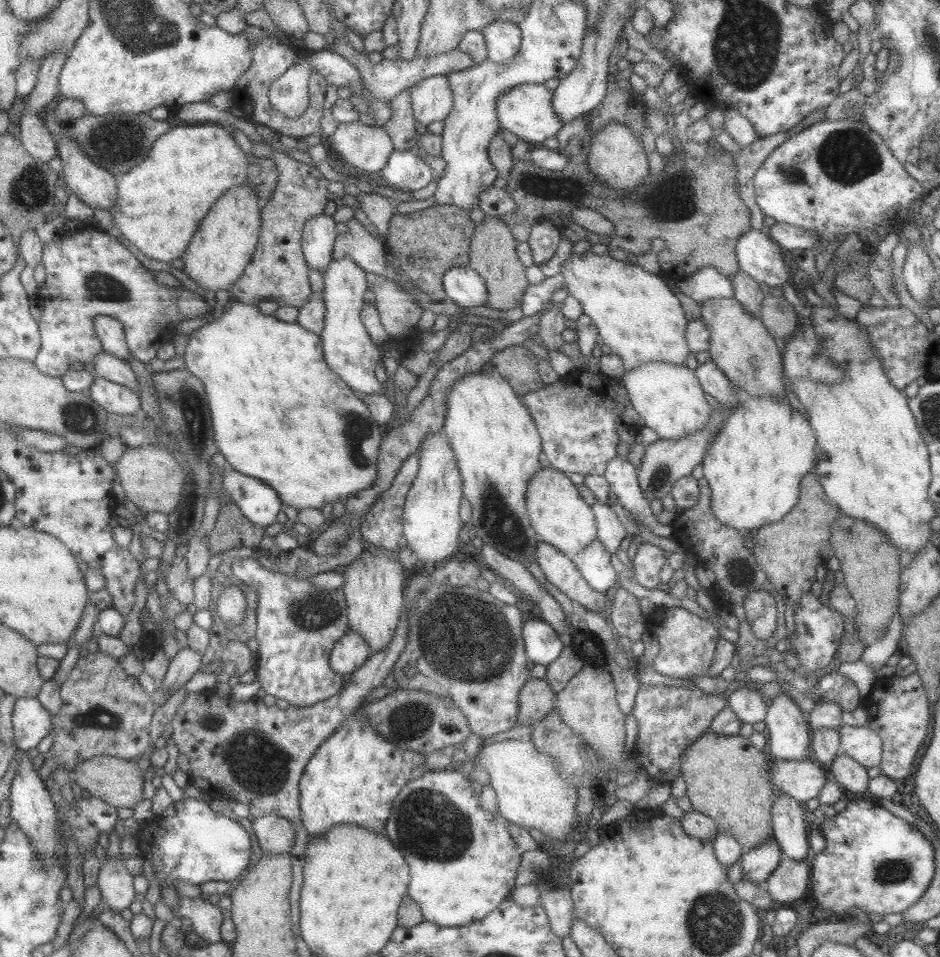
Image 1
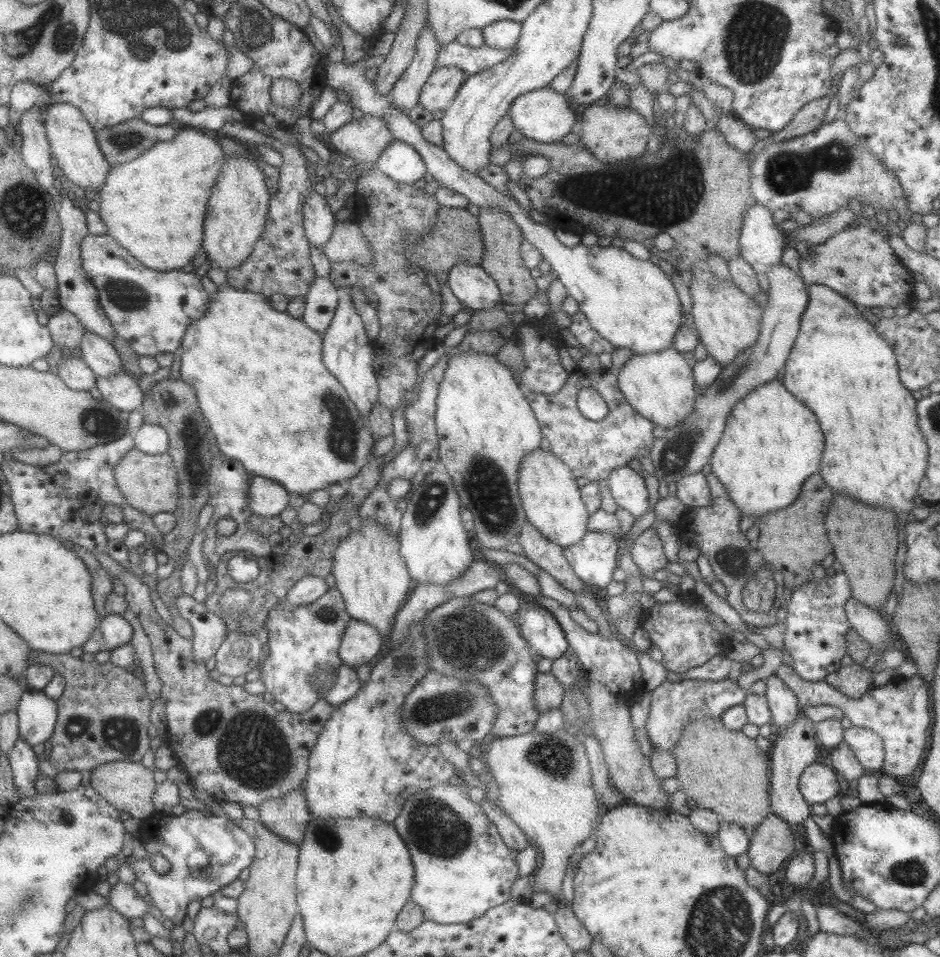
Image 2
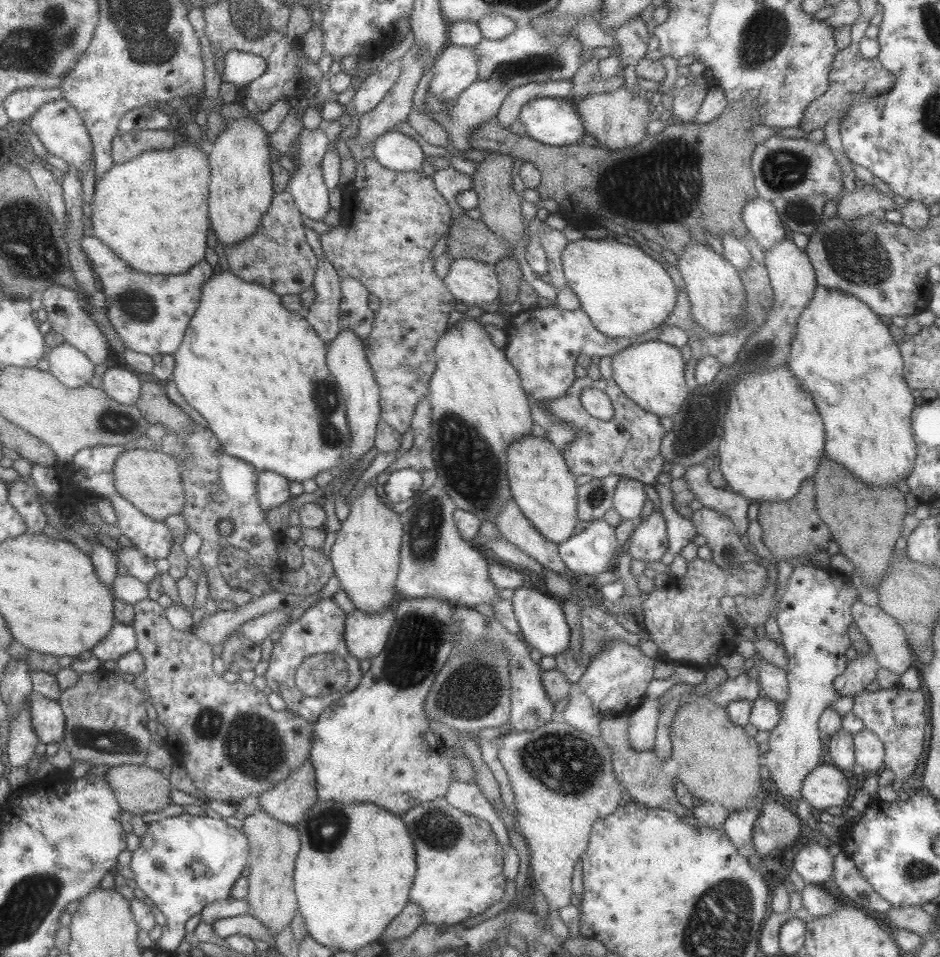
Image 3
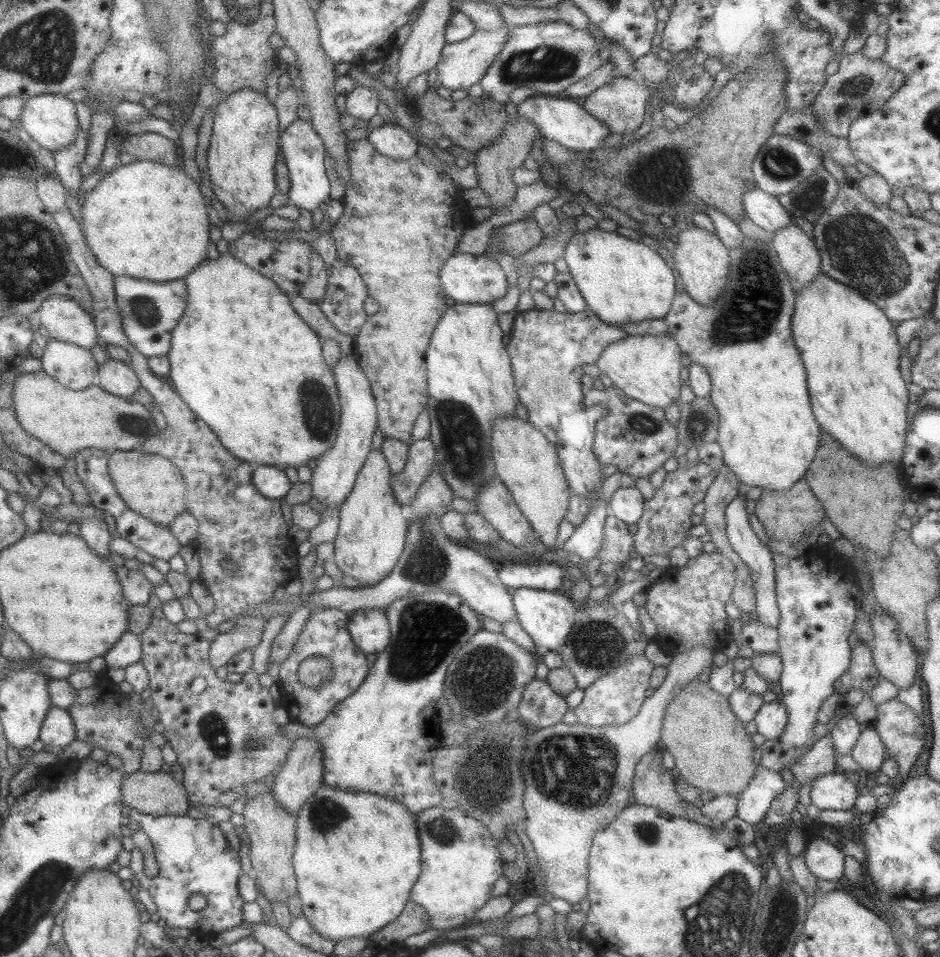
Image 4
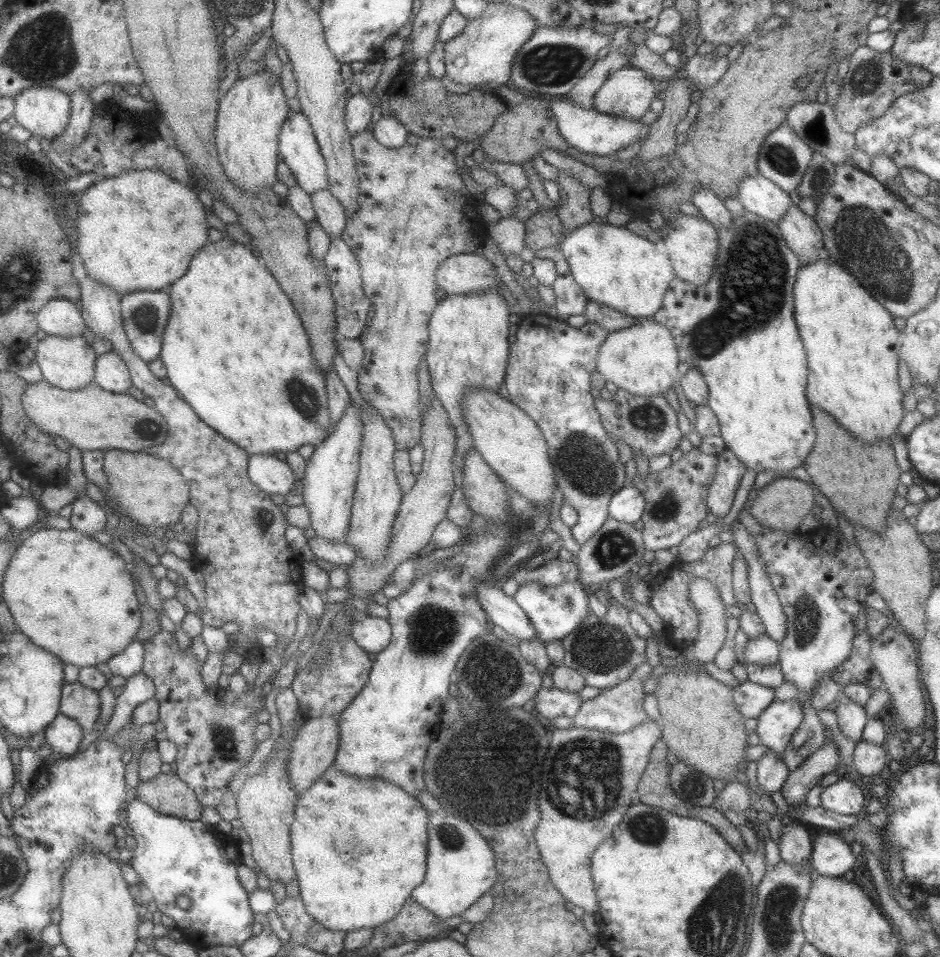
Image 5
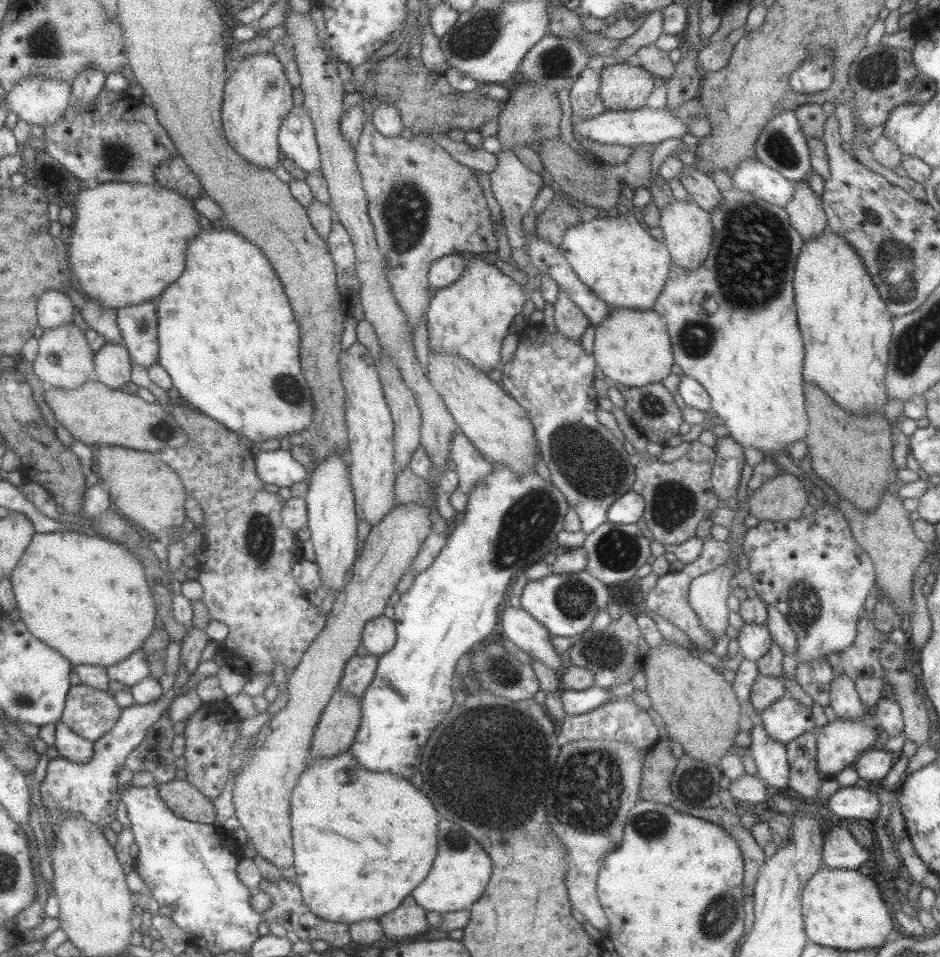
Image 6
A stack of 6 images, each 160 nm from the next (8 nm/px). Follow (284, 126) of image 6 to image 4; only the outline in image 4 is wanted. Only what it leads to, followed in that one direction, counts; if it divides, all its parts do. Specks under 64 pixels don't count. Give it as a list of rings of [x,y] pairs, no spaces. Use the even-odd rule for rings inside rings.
[[[296,118],[288,124],[283,133],[280,133],[278,146],[283,152],[284,163],[288,168],[290,180],[290,187],[286,194],[288,200],[291,200],[300,210],[315,211],[320,208],[329,197],[329,180],[323,167],[323,156],[326,150],[321,137],[317,136],[309,121]]]

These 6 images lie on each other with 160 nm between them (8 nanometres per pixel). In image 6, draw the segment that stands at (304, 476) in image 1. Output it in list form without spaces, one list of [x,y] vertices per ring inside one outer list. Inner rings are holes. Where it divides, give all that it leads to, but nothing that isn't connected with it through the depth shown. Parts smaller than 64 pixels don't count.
[[[221,229],[201,230],[191,241],[188,241],[185,255],[185,270],[179,278],[175,279],[163,292],[155,299],[157,313],[157,342],[158,342],[158,362],[165,372],[170,376],[173,394],[190,408],[194,408],[202,415],[208,416],[222,424],[227,430],[237,433],[245,440],[250,440],[253,444],[288,437],[291,433],[301,433],[302,430],[312,426],[312,415],[314,414],[314,402],[311,400],[311,392],[307,381],[299,368],[299,348],[300,332],[299,323],[295,321],[288,296],[284,292],[281,281],[274,273],[272,266],[266,256],[246,238],[239,233]]]

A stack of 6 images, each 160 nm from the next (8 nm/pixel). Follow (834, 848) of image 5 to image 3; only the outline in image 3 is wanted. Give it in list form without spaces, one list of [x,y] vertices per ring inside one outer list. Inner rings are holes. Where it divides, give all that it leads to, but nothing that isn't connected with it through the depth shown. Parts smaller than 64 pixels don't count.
[[[809,842],[795,854],[792,868],[804,884],[830,884],[833,876],[832,855],[833,850]]]

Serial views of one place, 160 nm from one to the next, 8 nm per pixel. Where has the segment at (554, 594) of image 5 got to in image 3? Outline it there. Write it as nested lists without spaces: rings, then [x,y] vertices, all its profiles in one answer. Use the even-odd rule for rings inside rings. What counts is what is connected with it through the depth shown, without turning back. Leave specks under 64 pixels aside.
[[[517,587],[509,598],[520,628],[520,637],[542,656],[555,656],[568,648],[569,627],[563,615],[561,600],[540,589]]]

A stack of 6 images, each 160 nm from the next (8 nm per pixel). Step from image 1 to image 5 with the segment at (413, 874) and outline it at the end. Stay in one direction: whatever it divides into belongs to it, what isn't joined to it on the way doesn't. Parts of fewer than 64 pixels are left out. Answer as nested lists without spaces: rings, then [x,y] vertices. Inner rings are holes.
[[[441,811],[427,818],[425,865],[425,878],[411,891],[410,897],[440,919],[462,914],[497,881],[495,855],[485,838],[463,818]]]

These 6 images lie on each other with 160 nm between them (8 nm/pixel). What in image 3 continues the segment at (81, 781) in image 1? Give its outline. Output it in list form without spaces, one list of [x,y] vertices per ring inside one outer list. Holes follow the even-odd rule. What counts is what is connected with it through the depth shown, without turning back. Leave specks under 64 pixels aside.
[[[145,764],[109,767],[103,777],[121,811],[131,816],[159,812],[171,804],[170,782]]]

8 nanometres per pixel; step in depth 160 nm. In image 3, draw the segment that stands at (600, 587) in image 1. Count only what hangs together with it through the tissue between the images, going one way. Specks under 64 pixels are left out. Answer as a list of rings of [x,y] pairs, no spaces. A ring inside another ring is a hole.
[[[603,520],[590,522],[583,530],[558,544],[558,555],[568,574],[596,576],[608,570],[617,540],[614,528]]]

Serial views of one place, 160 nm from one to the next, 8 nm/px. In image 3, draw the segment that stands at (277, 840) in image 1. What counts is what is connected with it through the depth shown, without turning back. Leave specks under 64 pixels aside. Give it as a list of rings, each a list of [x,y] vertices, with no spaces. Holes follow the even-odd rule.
[[[306,760],[299,768],[292,770],[287,778],[271,787],[271,790],[258,795],[259,807],[269,817],[289,826],[296,826],[307,810],[318,801],[315,790],[314,768],[310,760]]]

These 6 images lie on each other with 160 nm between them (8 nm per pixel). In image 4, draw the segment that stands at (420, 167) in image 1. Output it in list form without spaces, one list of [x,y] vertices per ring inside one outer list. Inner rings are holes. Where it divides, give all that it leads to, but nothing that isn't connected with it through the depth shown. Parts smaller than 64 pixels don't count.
[[[382,124],[373,128],[366,139],[373,148],[391,160],[408,160],[416,156],[417,141],[397,125]]]

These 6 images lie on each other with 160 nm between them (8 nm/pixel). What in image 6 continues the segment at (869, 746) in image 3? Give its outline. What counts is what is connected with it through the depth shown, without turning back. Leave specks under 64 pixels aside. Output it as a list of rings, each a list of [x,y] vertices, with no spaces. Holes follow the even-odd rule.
[[[876,746],[875,748],[864,750],[855,762],[857,774],[865,780],[875,780],[881,784],[881,780],[891,768],[897,754],[887,752]]]

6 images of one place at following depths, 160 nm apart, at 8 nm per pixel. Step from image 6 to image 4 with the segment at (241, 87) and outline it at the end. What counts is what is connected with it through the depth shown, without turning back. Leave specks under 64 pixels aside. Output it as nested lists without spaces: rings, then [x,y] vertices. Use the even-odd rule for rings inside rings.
[[[242,88],[228,95],[223,101],[214,106],[213,130],[209,146],[206,150],[206,166],[210,188],[215,194],[217,202],[222,204],[224,212],[228,214],[228,220],[241,222],[249,220],[249,214],[269,205],[271,196],[276,194],[276,182],[274,181],[274,164],[277,162],[278,138],[280,136],[279,123],[274,105],[266,99],[265,94],[257,94],[250,88]]]

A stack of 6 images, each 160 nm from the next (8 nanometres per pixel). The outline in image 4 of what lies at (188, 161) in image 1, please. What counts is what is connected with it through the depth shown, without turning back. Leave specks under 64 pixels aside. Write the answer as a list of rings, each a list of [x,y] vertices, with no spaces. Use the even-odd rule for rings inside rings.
[[[152,160],[133,161],[128,165],[118,164],[103,176],[91,191],[82,192],[80,195],[80,213],[83,221],[81,229],[88,249],[91,254],[95,255],[96,261],[112,275],[125,275],[126,277],[147,279],[148,281],[167,282],[183,279],[186,274],[189,274],[206,259],[207,243],[209,242],[209,221],[205,211],[205,200],[199,192],[199,185],[183,171],[180,164],[171,166]]]

